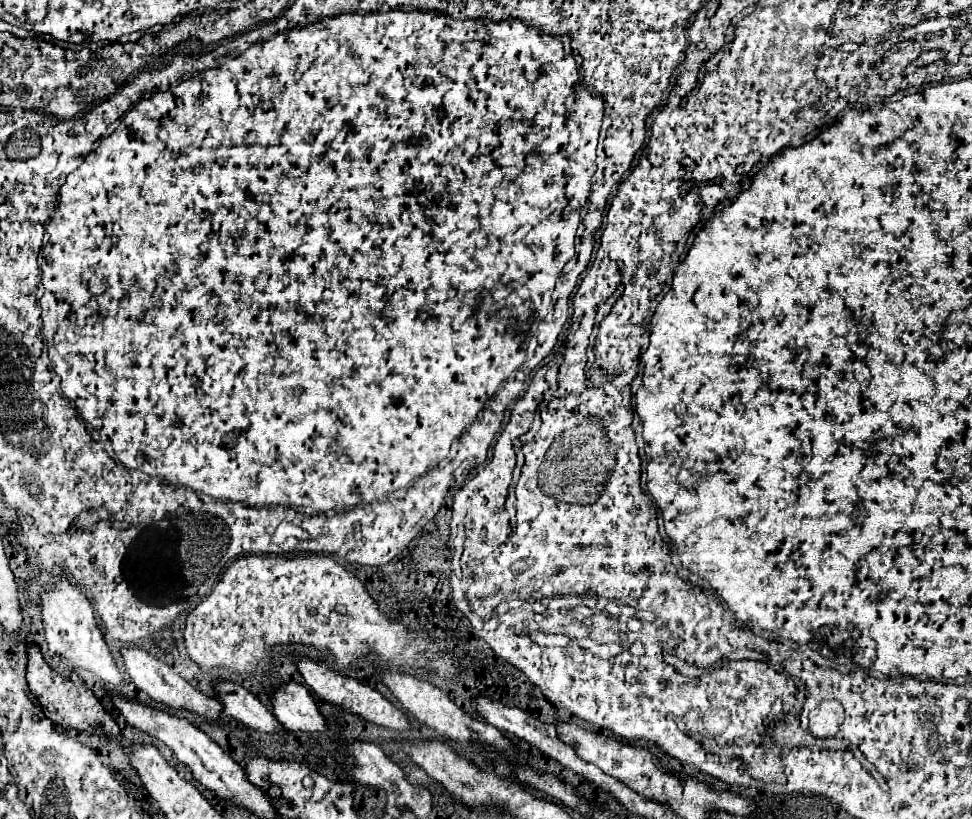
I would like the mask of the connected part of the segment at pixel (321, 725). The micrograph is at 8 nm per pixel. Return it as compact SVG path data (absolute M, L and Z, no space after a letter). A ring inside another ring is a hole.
M297 682L279 686L273 694L273 714L291 732L329 734L331 730L309 690Z

